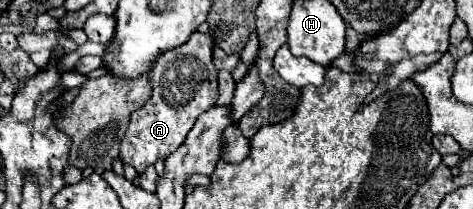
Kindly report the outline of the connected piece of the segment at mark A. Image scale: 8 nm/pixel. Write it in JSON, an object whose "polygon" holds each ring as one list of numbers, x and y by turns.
{"polygon":[[193,32,183,46,161,54,155,60,151,70,151,100,131,114,129,128,121,140,119,158,123,164,131,164,137,174,143,174,145,168,153,166,157,160,167,160,167,156,183,144,197,116,217,104,217,68,211,60,211,52,213,38,209,34]]}

